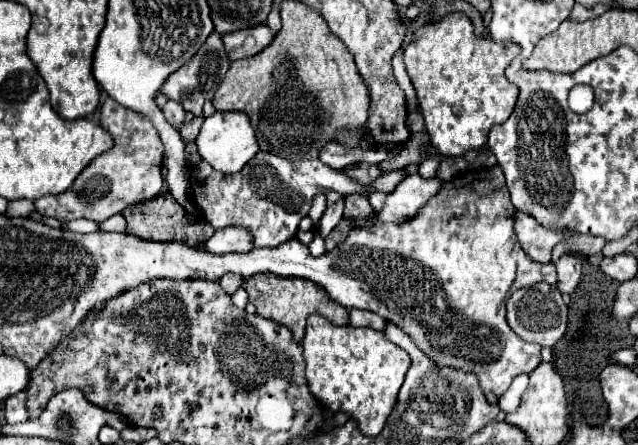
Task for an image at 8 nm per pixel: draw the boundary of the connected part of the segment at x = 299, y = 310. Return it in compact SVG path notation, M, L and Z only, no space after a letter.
M252 275L250 279L242 281L242 287L248 291L248 301L254 303L256 313L272 319L276 323L284 323L292 333L296 341L302 341L304 337L304 327L306 327L306 317L310 313L320 313L334 325L348 325L348 309L338 305L328 297L324 287L314 285L314 281L308 279L298 279L298 277L280 277L280 275Z

